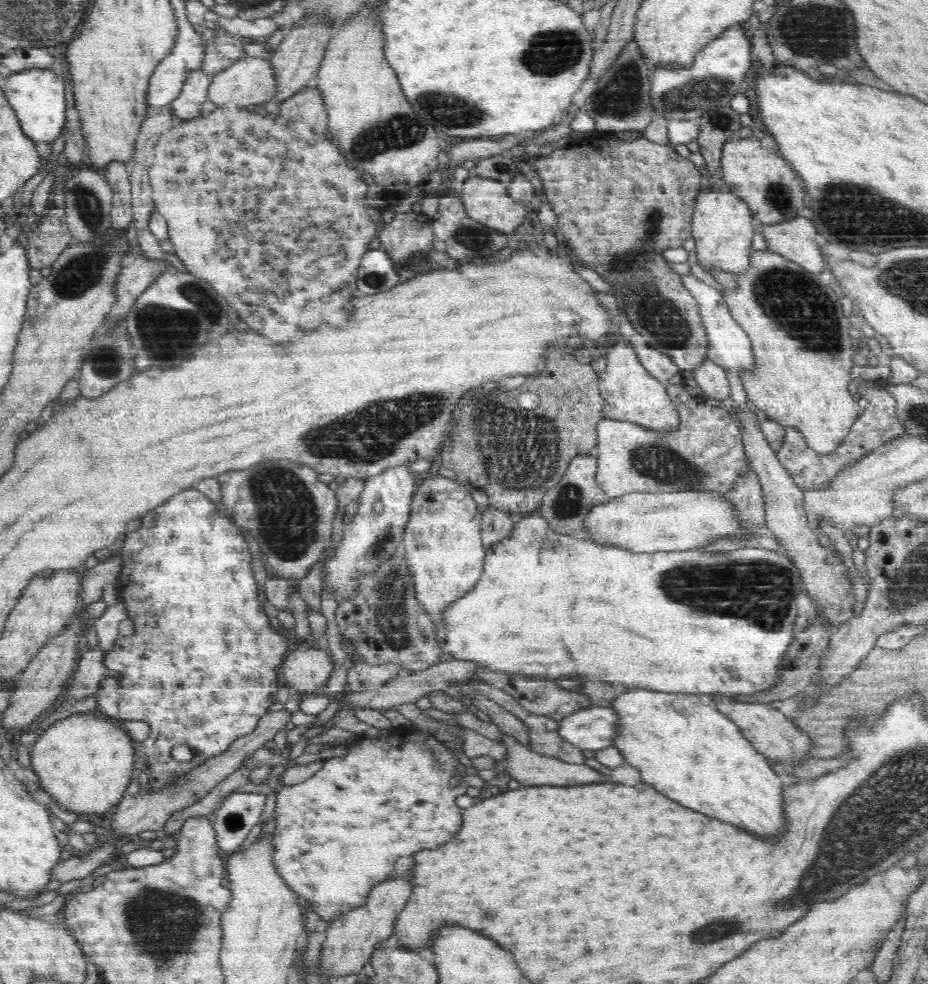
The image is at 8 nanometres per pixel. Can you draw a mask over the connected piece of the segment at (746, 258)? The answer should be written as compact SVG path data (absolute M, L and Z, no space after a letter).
M725 183L708 186L694 200L691 236L695 240L693 262L710 274L711 271L728 272L734 275L745 273L750 268L750 252L753 252L753 216L741 198L731 194Z

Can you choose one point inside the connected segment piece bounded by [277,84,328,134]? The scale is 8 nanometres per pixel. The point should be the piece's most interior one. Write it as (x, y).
(307, 105)

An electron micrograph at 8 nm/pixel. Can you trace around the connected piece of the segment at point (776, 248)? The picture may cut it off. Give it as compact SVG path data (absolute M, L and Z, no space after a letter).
M796 216L786 223L761 225L760 230L767 240L766 250L792 260L814 274L828 269L821 243L814 241L818 231L810 218Z

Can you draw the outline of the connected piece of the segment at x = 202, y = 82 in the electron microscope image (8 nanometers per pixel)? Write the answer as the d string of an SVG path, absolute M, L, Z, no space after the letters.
M201 68L188 74L184 80L180 94L168 105L176 116L176 120L190 120L198 117L202 104L206 102L211 75L201 71Z

